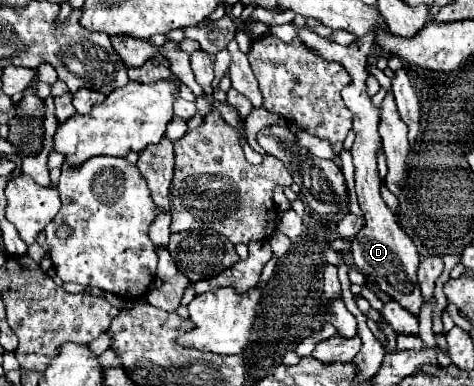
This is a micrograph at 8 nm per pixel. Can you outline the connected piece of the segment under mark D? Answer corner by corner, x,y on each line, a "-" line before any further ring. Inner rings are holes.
303,27
299,29
299,37
305,45
317,49
321,53
323,59
327,61
337,61
341,63
349,75
353,77
351,85
343,89
343,101
349,107
349,111
353,113
353,131
355,131
355,143
351,147
353,153
353,163
355,163
355,191
357,191
357,199
359,199
359,207
363,211
365,217
365,227
355,235
353,239
353,263
357,265
359,271
365,271
369,277
373,277
373,281
393,297
393,301
397,301
403,309
407,309
413,315
421,313
421,307
425,303
421,289
419,289
419,281
417,281
417,267
419,267
419,253
415,243
411,241
411,237
401,231
397,217
389,211
389,207
385,205
385,201
379,195
379,175
377,175
377,151
381,147
381,137
379,137
379,107
375,107
371,103
371,97
365,91
365,81
367,81
367,55
371,51
371,47
375,43
373,31
367,33
367,37
358,37
355,45
351,47
343,47
337,45
333,41
329,41
329,37
319,37
313,29

